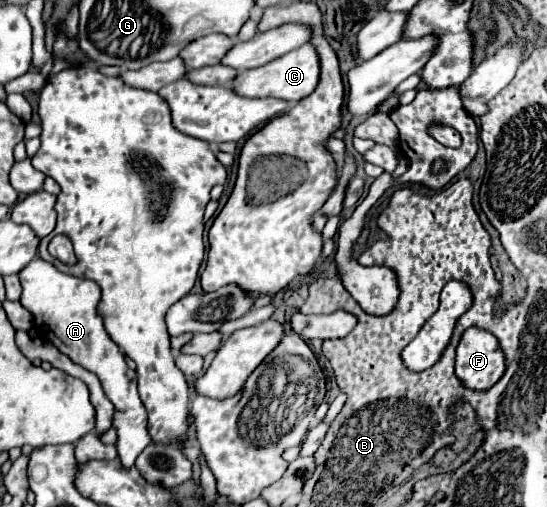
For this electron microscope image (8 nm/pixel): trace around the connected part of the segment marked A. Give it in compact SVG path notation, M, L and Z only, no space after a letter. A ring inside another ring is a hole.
M41 258L31 260L31 264L19 272L19 278L23 286L21 304L33 314L33 324L39 336L99 378L105 396L115 408L113 428L117 432L115 448L119 460L125 468L131 468L135 458L147 444L151 444L151 436L147 434L147 412L137 394L137 374L127 366L123 354L119 354L119 348L111 342L111 338L107 338L103 316L97 310L101 300L99 286L93 280L63 274Z

